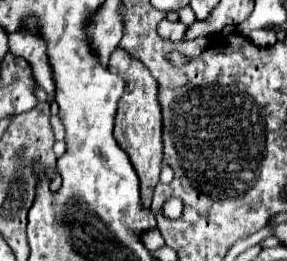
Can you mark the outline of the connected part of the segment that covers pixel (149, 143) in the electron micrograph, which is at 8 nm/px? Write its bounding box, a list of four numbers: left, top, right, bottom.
[109,47,163,207]

